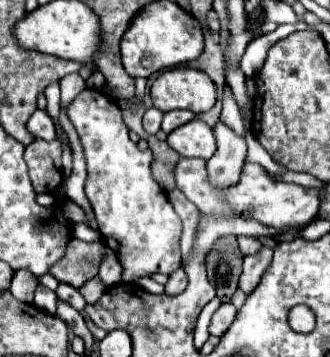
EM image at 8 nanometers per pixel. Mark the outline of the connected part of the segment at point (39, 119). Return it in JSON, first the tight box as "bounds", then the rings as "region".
{"bounds":[28,109,56,141],"region":[[[36,109],[28,121],[28,131],[38,137],[38,139],[46,139],[46,141],[52,141],[56,139],[56,133],[54,133],[54,123],[52,119],[48,117],[46,111],[42,109]]]}

